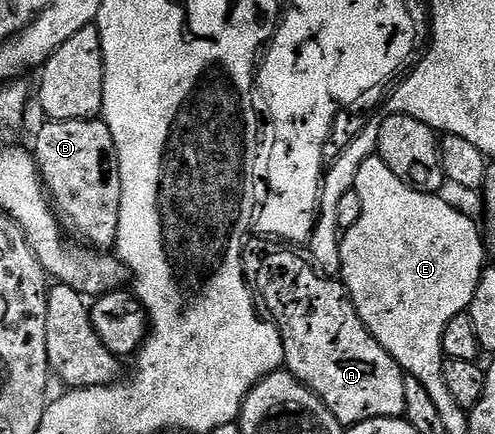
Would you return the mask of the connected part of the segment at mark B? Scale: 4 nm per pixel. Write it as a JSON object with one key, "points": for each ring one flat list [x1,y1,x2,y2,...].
{"points":[[100,117,42,123,31,153,60,221,68,229,70,226,84,245,102,252,112,251,119,232,121,177,111,128]]}

